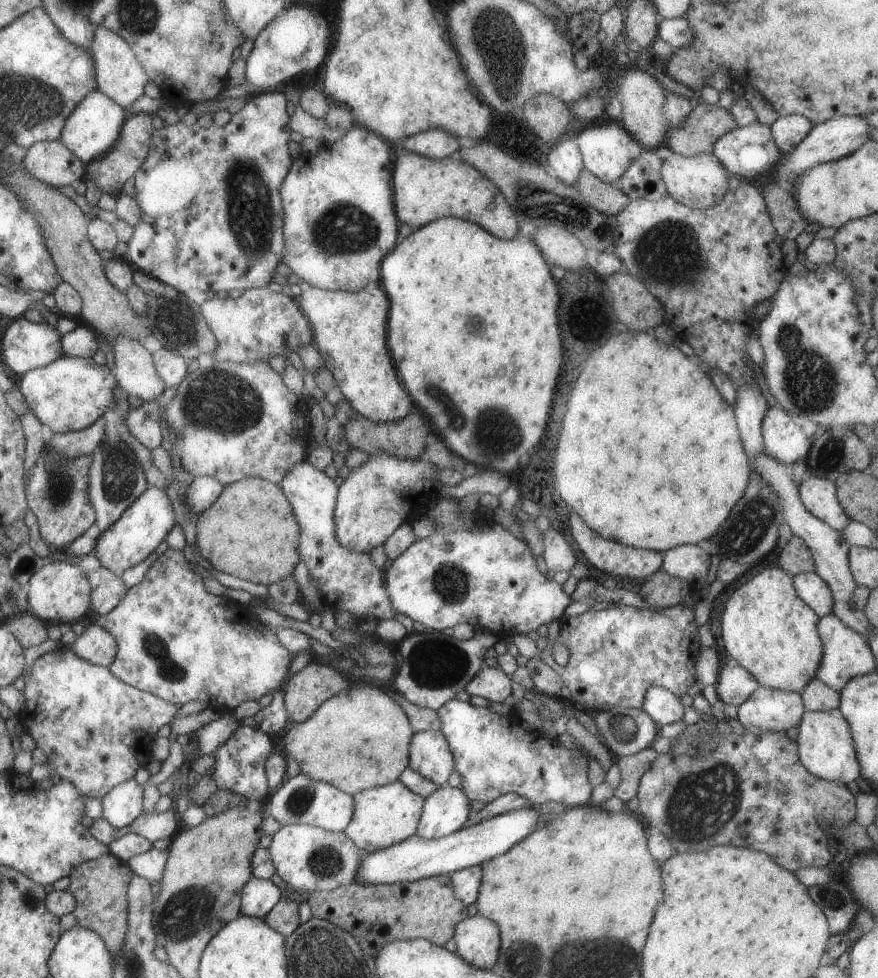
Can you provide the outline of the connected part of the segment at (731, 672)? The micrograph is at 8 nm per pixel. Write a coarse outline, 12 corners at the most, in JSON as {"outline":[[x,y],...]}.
{"outline":[[723,663],[719,699],[744,704],[759,682],[743,666]]}

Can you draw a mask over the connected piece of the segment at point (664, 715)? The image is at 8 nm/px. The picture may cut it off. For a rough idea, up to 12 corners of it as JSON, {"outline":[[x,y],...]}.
{"outline":[[651,686],[643,708],[659,728],[679,724],[683,702],[663,686]]}

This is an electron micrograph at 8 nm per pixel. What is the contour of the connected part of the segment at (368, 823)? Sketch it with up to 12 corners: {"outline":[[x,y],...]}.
{"outline":[[402,781],[353,795],[343,830],[373,853],[416,835],[425,798]]}

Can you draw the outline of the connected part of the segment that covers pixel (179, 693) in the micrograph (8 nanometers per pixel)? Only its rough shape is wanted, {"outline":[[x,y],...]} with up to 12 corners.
{"outline":[[159,555],[96,623],[109,666],[178,706],[234,710],[294,658],[251,606]]}

